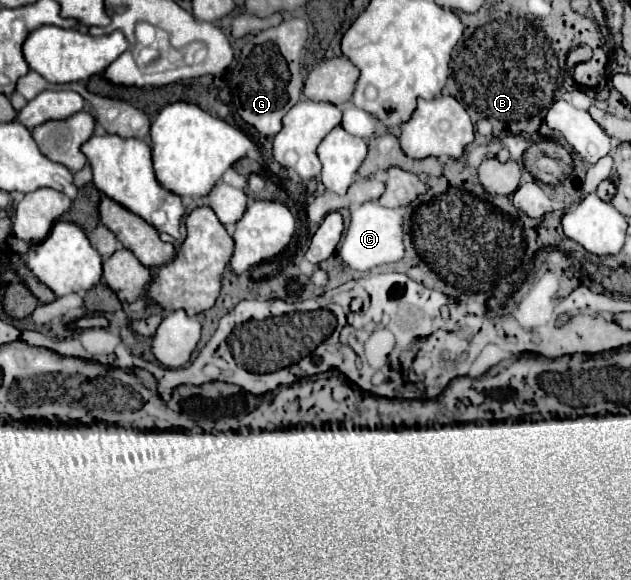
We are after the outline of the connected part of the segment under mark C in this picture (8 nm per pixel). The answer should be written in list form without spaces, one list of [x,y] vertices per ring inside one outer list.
[[[365,202],[361,206],[351,208],[351,224],[343,242],[339,244],[341,260],[359,272],[367,272],[375,266],[397,262],[405,256],[405,230],[403,230],[403,216],[397,210],[385,208],[377,202]]]

